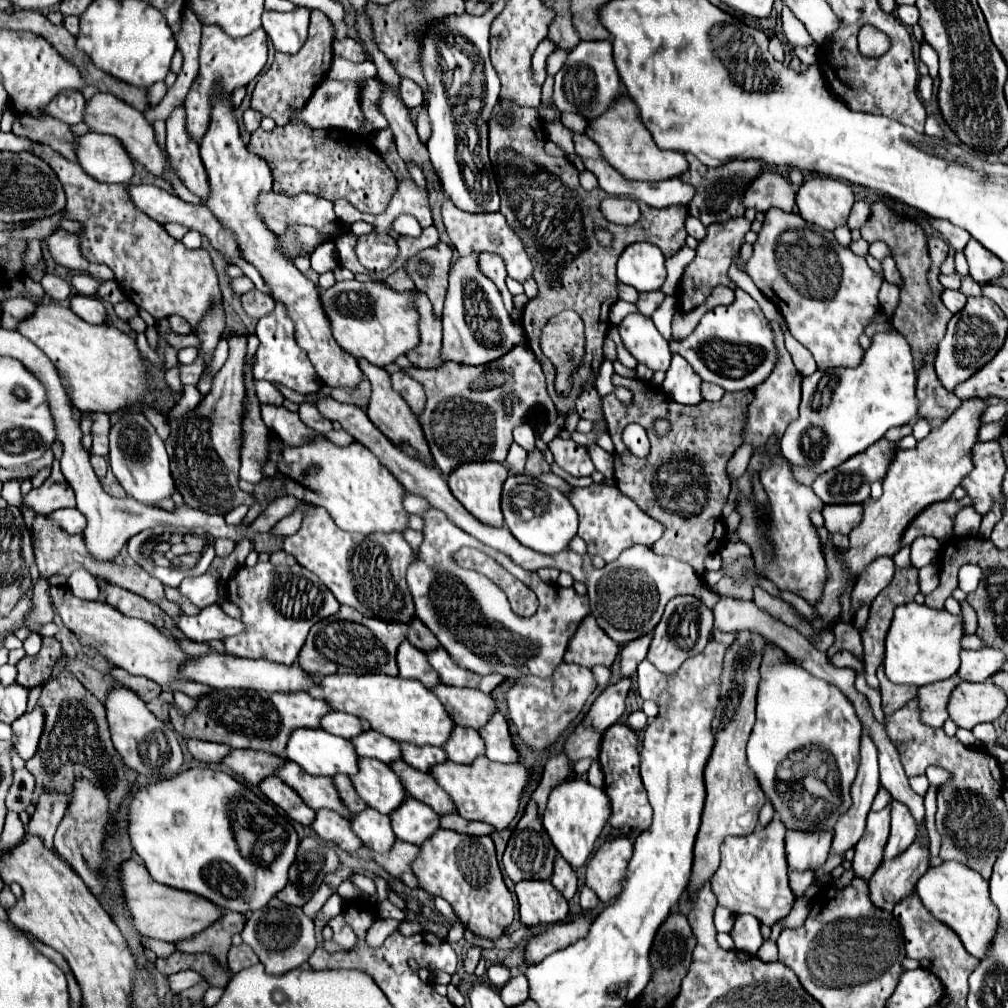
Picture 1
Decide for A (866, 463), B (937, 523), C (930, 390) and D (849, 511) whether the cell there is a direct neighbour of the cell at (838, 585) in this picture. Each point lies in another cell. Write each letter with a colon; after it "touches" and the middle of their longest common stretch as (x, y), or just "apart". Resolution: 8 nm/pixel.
A: touches (890, 465)
B: touches (919, 515)
C: touches (954, 411)
D: touches (861, 519)

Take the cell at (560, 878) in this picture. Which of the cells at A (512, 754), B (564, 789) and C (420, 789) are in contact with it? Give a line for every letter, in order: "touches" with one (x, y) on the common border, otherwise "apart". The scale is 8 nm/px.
A: apart
B: touches (566, 862)
C: apart

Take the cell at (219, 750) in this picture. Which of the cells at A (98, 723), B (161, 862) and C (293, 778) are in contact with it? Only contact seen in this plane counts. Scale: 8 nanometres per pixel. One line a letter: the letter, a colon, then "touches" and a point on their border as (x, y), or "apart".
A: apart
B: touches (207, 764)
C: apart

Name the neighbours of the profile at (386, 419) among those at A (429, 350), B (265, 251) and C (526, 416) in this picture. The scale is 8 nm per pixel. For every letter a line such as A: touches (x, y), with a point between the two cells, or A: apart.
A: apart
B: touches (360, 368)
C: touches (425, 438)

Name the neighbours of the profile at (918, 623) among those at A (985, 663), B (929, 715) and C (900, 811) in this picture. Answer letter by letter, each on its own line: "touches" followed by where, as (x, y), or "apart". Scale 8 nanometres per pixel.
A: touches (959, 661)
B: touches (937, 680)
C: apart

